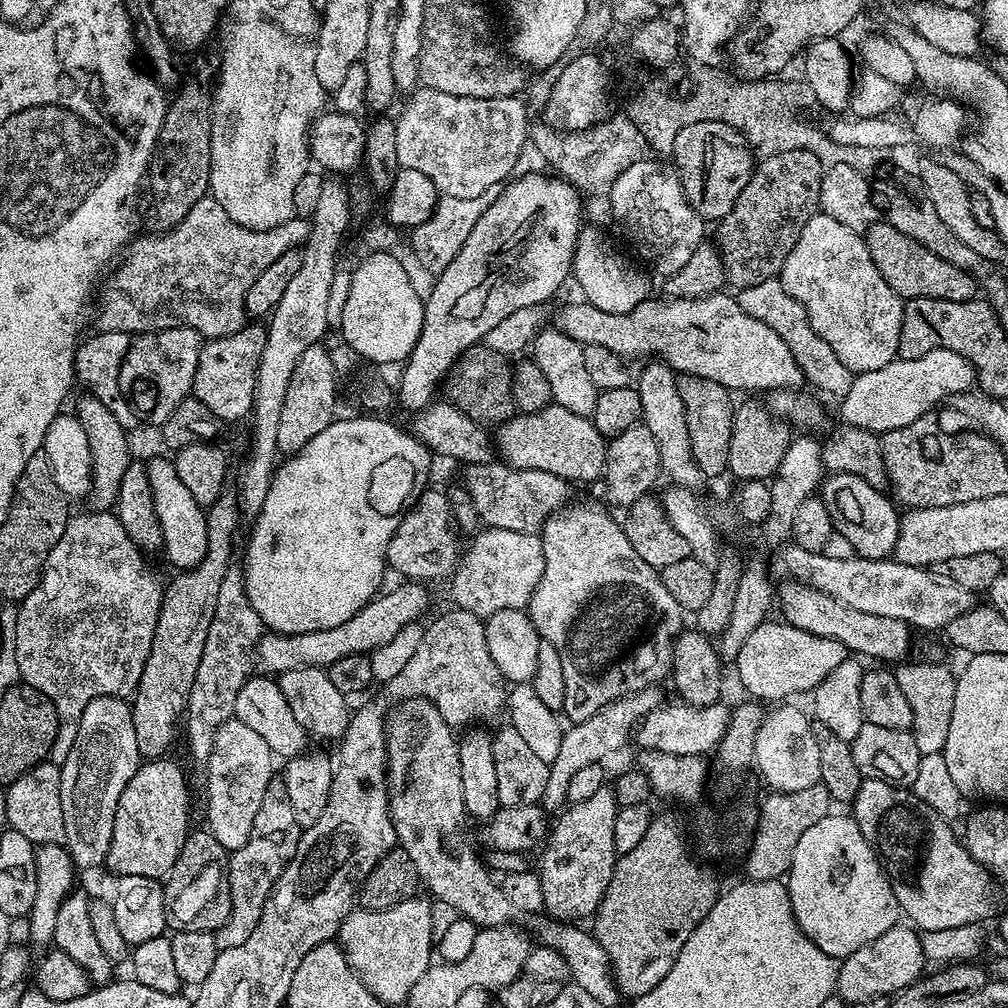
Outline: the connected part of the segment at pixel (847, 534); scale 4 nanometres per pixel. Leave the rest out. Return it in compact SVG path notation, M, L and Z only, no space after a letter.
M833 472L821 483L818 492L826 506L826 514L830 514L834 531L850 541L856 555L887 560L895 553L901 513L896 512L897 505L881 489L870 486L861 476Z

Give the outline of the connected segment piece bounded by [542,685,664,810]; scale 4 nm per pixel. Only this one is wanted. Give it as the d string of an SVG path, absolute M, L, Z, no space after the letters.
M648 685L636 692L622 695L607 703L597 714L591 715L588 719L575 721L565 729L561 749L558 750L554 762L549 765L542 801L545 809L559 809L567 801L566 789L569 782L584 766L601 763L625 746L627 740L631 739L636 725L663 705L664 699L662 700L660 690L655 685Z

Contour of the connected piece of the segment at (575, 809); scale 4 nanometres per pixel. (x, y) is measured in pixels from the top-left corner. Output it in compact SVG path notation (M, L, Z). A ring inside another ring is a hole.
M605 786L588 800L568 804L557 820L555 817L542 848L544 857L540 864L538 860L544 912L549 917L552 915L560 922L580 922L583 916L591 917L595 913L600 899L606 894L606 886L610 886L618 859L614 846L617 807L615 791Z

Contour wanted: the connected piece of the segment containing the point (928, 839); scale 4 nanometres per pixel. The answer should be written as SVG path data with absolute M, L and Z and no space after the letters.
M861 779L858 794L852 799L850 815L858 822L858 830L872 844L894 890L901 913L921 933L949 929L954 926L980 924L996 908L996 892L992 889L994 877L988 869L968 853L961 837L948 829L949 821L927 808L907 787L888 784L885 780Z

